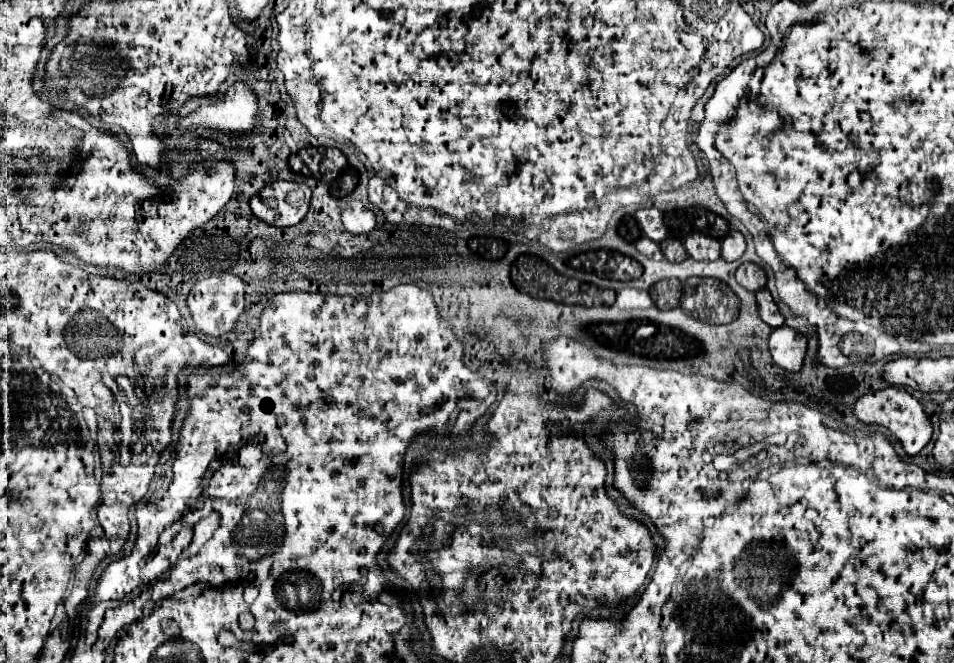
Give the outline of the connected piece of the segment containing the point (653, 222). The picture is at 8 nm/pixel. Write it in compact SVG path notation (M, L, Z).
M638 209L636 211L636 221L642 227L642 231L656 243L664 241L668 235L668 229L664 225L664 217L658 209Z

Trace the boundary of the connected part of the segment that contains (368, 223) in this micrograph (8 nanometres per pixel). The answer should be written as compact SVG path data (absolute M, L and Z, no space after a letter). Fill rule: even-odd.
M352 201L348 207L342 211L342 223L346 231L360 235L360 233L370 233L376 227L376 215L362 205L362 201Z

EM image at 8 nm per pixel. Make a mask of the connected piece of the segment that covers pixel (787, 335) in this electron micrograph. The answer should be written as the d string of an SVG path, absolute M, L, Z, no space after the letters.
M778 327L770 333L770 353L776 365L788 371L800 371L806 355L806 337L790 327Z

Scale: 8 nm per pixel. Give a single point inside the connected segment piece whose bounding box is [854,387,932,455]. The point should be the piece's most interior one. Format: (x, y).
(895, 408)

